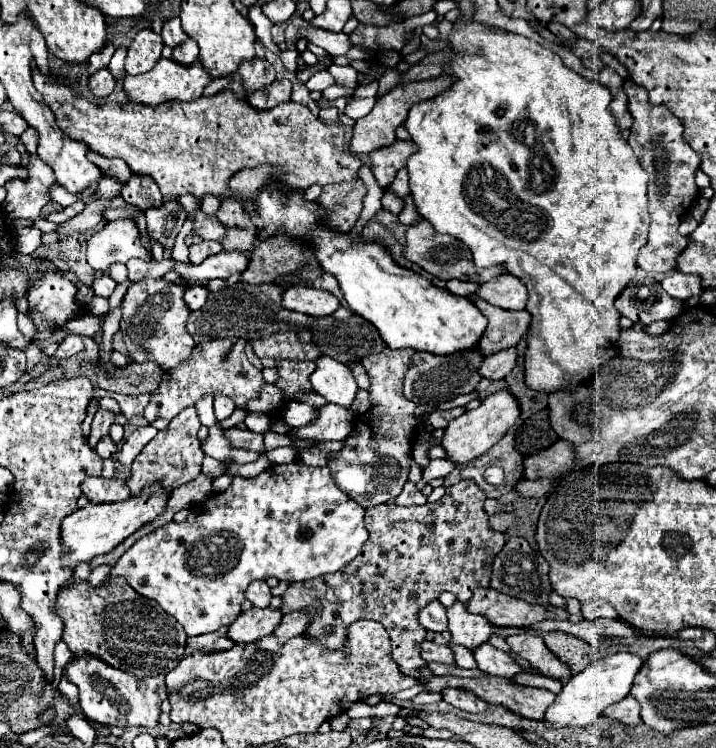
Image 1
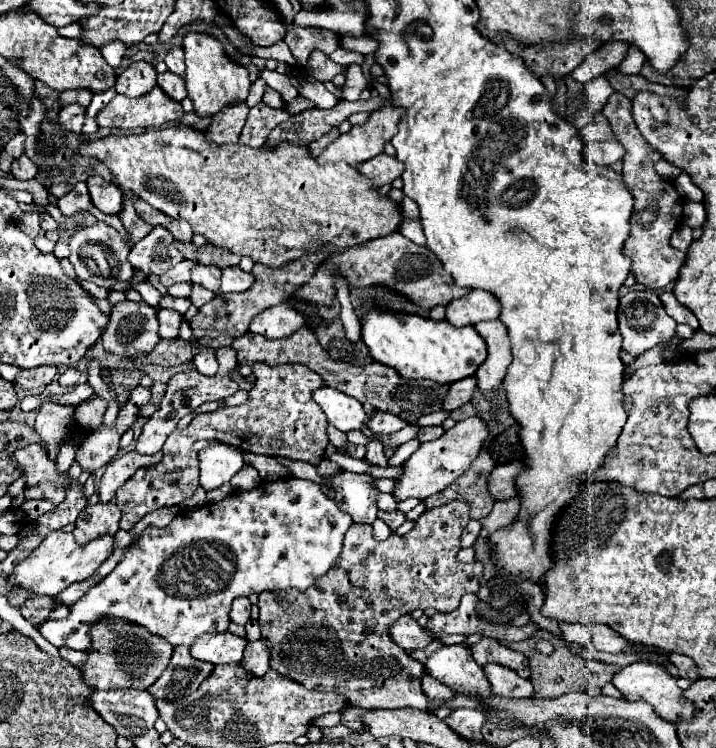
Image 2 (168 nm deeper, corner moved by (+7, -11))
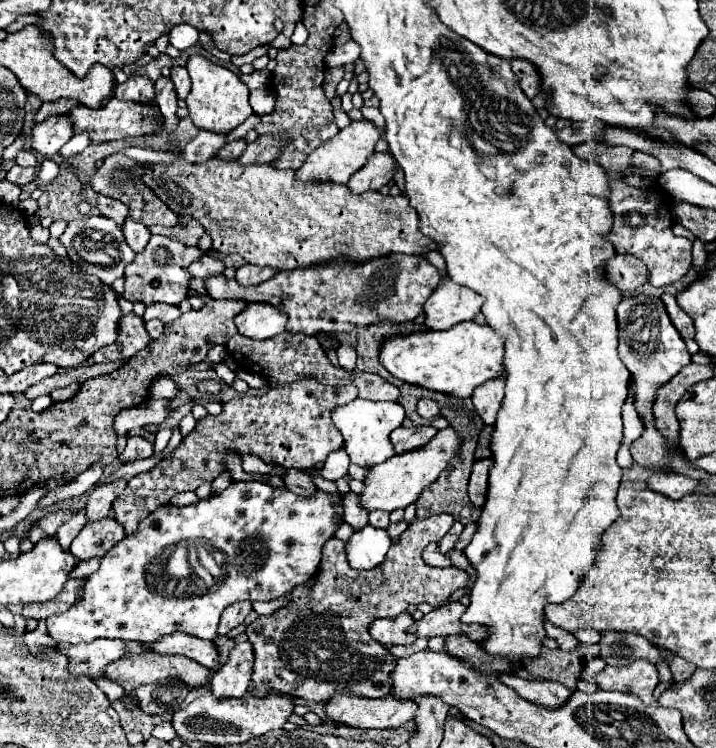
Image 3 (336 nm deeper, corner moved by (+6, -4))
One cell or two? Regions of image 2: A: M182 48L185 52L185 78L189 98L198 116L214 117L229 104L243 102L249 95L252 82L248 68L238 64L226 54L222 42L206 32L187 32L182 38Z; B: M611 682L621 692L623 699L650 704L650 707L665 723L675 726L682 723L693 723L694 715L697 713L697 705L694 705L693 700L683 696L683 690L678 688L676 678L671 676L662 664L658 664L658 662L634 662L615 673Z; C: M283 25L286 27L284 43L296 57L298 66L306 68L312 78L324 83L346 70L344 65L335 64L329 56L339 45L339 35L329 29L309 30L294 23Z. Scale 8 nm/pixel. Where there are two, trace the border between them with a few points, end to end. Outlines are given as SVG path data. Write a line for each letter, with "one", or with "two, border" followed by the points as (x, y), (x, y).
A: one
B: one
C: two, border (328, 54), (316, 48), (308, 56), (305, 67)

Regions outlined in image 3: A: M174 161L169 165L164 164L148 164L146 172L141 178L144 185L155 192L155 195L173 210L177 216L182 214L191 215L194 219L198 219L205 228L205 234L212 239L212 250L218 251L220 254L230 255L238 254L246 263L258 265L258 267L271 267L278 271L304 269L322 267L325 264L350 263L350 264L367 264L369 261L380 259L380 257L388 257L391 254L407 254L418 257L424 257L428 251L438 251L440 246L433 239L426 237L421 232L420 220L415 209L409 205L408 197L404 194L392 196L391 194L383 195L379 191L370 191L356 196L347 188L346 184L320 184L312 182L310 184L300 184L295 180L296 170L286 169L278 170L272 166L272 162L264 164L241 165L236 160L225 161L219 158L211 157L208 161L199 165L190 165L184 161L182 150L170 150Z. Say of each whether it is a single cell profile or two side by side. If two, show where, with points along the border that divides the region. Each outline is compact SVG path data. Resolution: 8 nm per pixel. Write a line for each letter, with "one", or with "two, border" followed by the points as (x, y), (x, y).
A: one

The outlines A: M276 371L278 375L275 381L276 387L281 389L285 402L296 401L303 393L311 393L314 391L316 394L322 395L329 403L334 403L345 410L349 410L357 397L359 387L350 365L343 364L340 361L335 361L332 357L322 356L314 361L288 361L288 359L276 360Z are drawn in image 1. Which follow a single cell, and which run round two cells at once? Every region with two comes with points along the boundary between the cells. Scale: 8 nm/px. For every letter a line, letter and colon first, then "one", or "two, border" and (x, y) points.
A: two, border (316, 360), (316, 366), (309, 378), (309, 383), (314, 390)

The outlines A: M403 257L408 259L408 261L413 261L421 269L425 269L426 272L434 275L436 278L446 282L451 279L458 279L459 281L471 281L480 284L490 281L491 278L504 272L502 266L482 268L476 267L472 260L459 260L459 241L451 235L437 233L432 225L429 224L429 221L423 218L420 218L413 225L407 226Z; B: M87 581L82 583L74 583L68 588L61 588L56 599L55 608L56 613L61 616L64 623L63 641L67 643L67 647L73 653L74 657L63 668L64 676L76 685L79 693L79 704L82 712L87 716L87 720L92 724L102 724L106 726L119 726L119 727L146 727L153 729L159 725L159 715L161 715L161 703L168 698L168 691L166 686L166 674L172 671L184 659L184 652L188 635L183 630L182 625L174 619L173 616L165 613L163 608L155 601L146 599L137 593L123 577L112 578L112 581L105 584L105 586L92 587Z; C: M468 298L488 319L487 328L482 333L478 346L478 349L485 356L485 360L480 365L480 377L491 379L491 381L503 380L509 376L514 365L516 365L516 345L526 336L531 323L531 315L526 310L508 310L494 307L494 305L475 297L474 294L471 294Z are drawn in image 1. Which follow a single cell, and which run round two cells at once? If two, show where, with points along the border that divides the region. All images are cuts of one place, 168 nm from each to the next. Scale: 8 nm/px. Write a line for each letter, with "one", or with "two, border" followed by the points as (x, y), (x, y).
A: one
B: two, border (74, 656), (80, 658), (85, 653), (97, 656), (110, 666), (139, 677), (165, 676)
C: two, border (515, 347), (510, 346), (485, 357)

